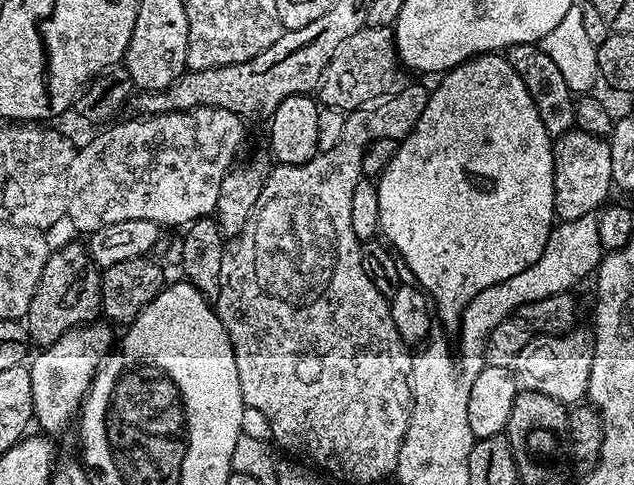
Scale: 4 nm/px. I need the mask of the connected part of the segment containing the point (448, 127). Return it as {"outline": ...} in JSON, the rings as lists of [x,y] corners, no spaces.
{"outline":[[[487,54],[473,56],[460,66],[445,73],[441,77],[438,89],[431,91],[426,98],[424,114],[420,114],[420,122],[398,145],[395,156],[388,162],[376,183],[380,194],[380,232],[388,241],[389,247],[400,257],[405,271],[410,272],[419,288],[430,297],[436,320],[447,328],[450,334],[457,333],[464,310],[480,290],[488,290],[488,286],[496,286],[496,282],[504,282],[504,278],[512,278],[512,274],[520,274],[520,270],[528,270],[540,254],[544,254],[544,246],[550,237],[550,229],[555,227],[554,215],[554,146],[552,138],[544,130],[544,122],[540,122],[540,114],[536,114],[536,106],[532,102],[532,94],[520,82],[520,74],[512,70],[505,55]]]}

